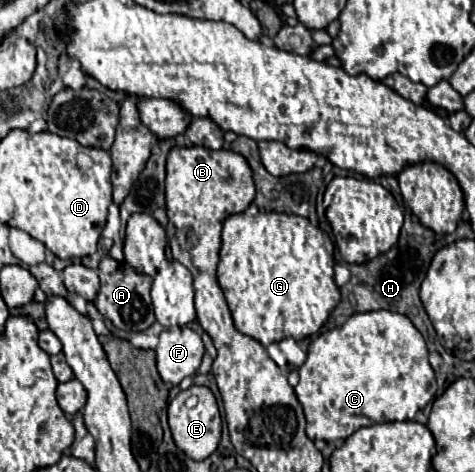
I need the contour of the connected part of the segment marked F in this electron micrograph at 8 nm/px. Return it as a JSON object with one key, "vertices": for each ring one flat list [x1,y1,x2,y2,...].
{"vertices":[[183,326,161,332,155,352,156,367,163,382,177,386,183,378,197,374,205,348,199,334]]}

